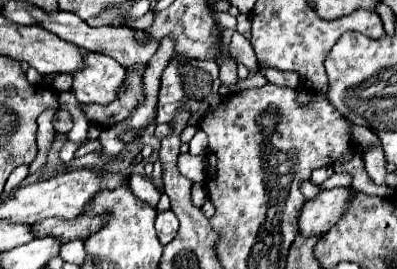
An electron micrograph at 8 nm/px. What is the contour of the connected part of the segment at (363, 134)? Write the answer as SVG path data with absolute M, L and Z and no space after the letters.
M353 124L353 128L351 128L351 136L355 136L353 140L355 140L359 146L369 146L369 144L377 144L377 146L381 146L379 138L377 138L369 128L365 128L365 126L355 126L355 124Z

